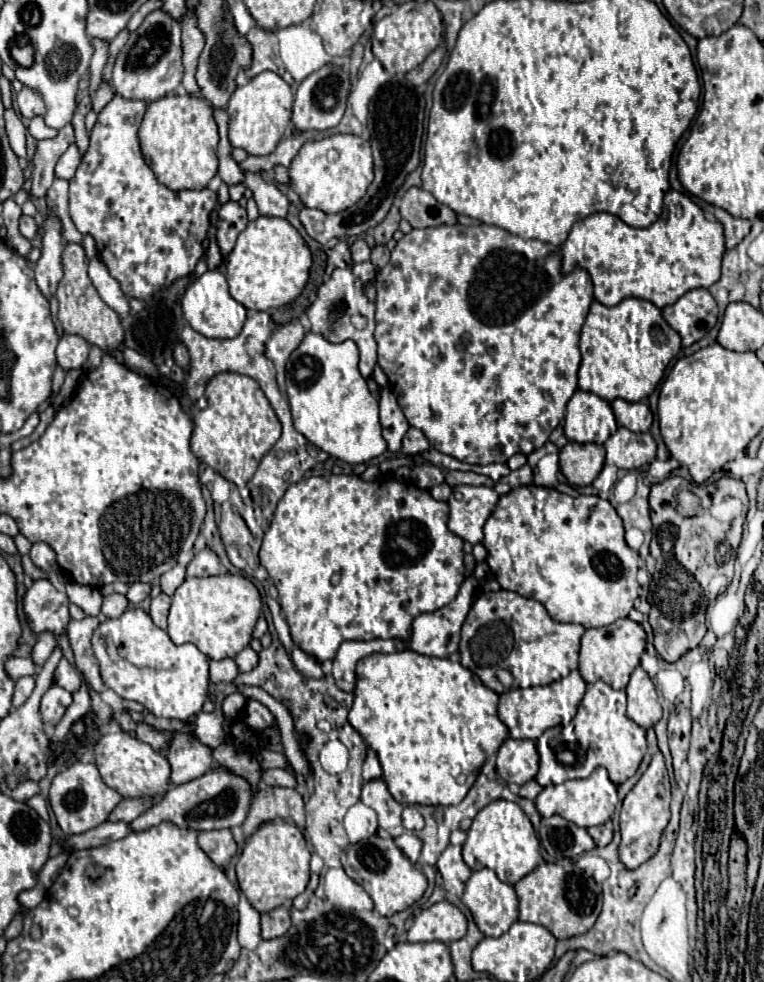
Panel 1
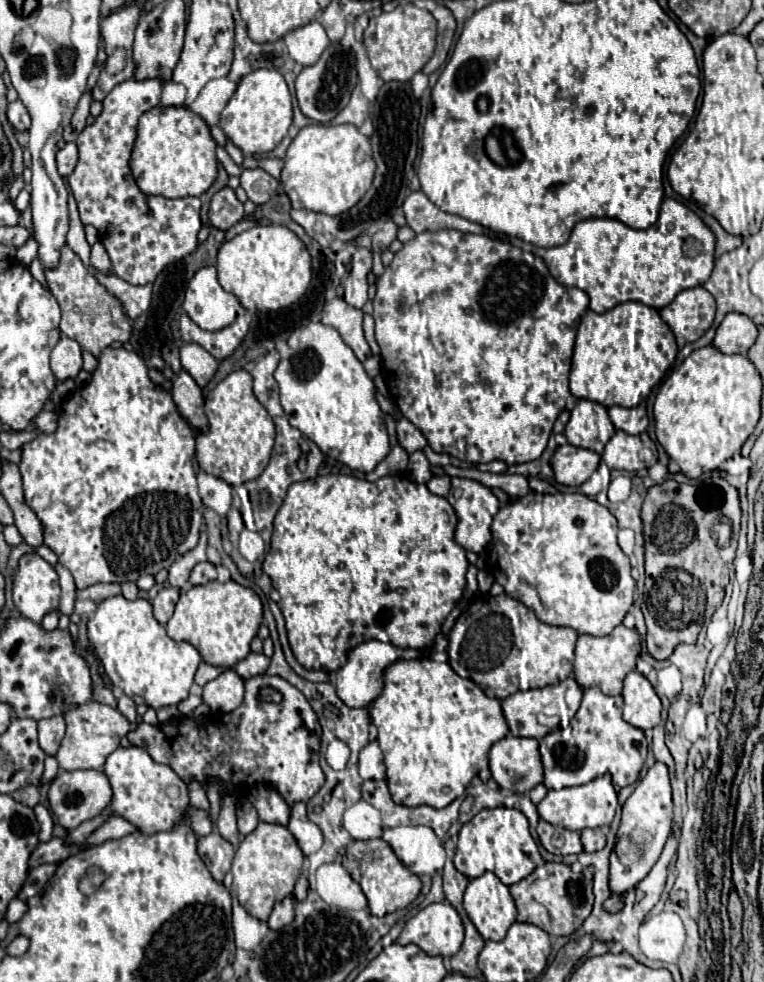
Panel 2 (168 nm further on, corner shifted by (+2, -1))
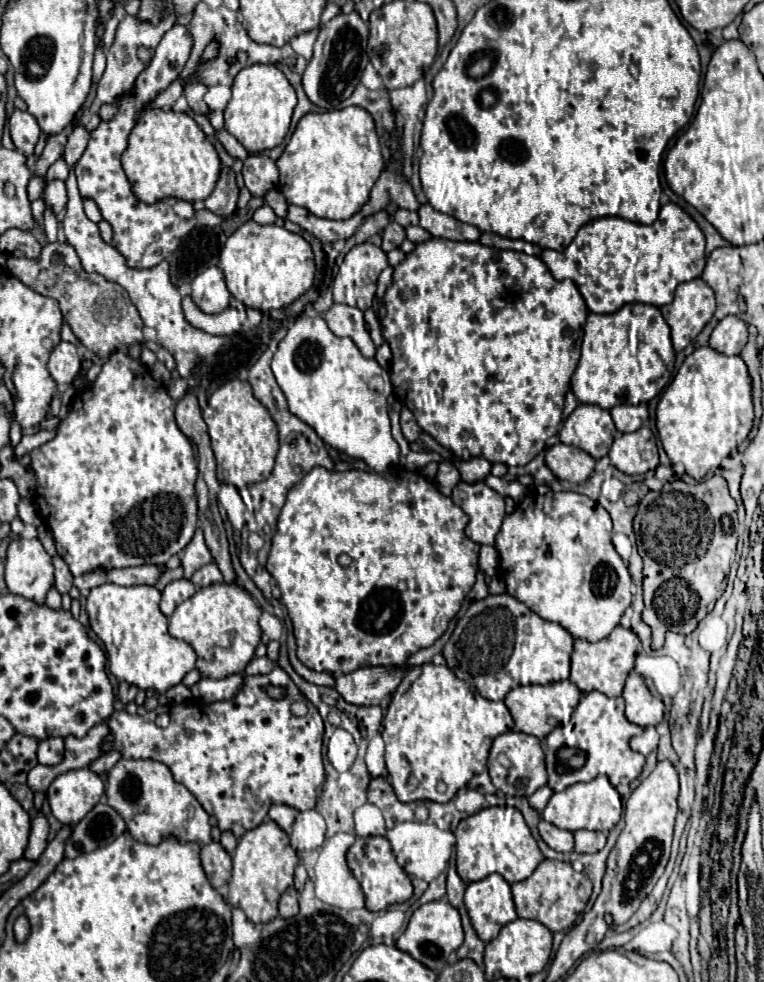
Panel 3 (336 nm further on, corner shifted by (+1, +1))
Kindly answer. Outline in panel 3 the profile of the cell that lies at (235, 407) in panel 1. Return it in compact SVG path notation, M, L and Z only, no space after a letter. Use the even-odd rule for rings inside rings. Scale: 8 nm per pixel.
M230 380L218 388L210 396L202 416L208 426L210 444L216 458L218 482L234 484L241 489L270 476L278 454L278 428L270 418L268 408L258 398L254 398L248 382Z

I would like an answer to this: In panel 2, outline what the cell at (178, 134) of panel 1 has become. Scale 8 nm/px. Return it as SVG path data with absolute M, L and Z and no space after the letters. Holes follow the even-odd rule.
M155 106L139 118L137 140L135 140L135 148L131 156L131 170L133 170L137 186L145 194L159 194L165 198L201 196L217 178L215 150L217 150L217 144L209 132L207 122L199 114L191 112L185 106Z

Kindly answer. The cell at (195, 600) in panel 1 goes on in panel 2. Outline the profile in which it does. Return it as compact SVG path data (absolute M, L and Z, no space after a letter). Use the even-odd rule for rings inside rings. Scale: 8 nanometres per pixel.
M211 580L207 584L181 590L175 614L165 628L169 638L193 644L199 654L203 654L203 660L207 664L229 668L249 654L249 644L259 630L261 618L263 606L255 590L241 586L235 580L229 580L225 584Z

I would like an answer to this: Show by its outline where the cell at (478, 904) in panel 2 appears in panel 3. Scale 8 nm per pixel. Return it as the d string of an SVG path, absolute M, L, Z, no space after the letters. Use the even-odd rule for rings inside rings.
M490 874L484 880L470 882L464 894L464 904L482 942L490 942L508 922L518 918L510 884L500 874Z

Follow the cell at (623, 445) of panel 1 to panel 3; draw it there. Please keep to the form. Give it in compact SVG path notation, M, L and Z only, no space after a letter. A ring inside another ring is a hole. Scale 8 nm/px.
M648 426L630 434L618 434L610 448L612 464L624 474L644 474L658 466L658 448Z

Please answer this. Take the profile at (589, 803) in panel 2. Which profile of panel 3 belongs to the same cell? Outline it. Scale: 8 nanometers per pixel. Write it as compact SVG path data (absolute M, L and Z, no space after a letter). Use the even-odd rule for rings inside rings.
M596 776L594 780L590 782L584 782L584 784L574 784L562 792L556 792L546 810L544 810L544 820L558 826L558 828L564 828L564 830L570 830L570 832L576 832L580 828L584 830L600 830L600 832L608 832L612 830L622 818L622 802L620 802L620 794L616 792L616 788L608 782L608 776Z

